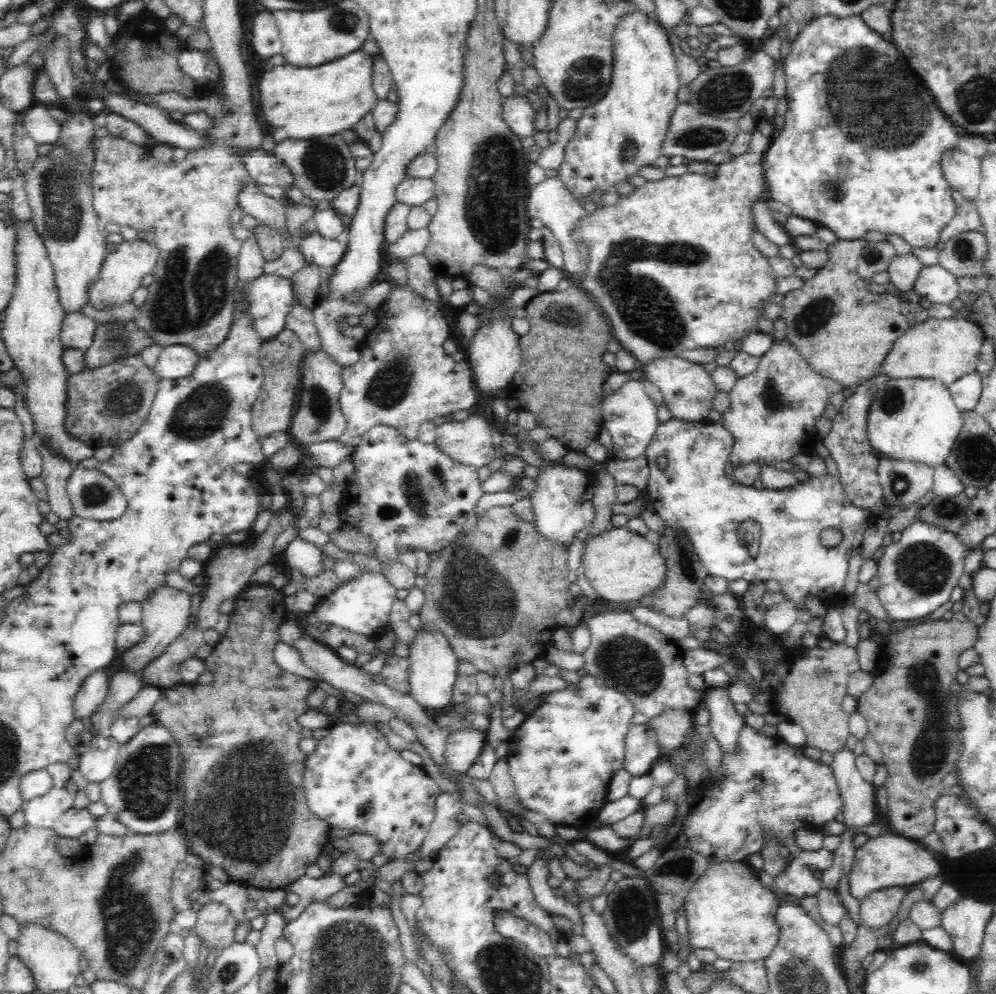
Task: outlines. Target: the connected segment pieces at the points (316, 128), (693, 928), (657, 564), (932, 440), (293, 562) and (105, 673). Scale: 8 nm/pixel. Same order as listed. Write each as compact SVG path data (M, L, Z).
M361 48L346 56L312 68L300 68L290 64L267 70L258 80L260 110L272 128L285 128L287 136L294 140L308 140L316 136L332 136L342 130L355 128L365 114L372 112L378 102L372 87L372 71L375 55Z
M710 862L710 866L702 876L699 876L690 892L685 897L684 910L688 920L688 929L692 935L691 945L693 949L710 949L716 953L718 959L734 962L760 962L765 961L780 940L780 928L776 923L780 898L776 891L766 888L759 881L755 869L746 862Z
M626 526L612 527L592 537L584 549L581 561L580 569L597 597L610 605L625 605L636 601L639 604L641 598L662 588L668 574L668 567L659 547L646 539L645 535L632 532Z
M903 378L886 381L874 392L874 400L866 416L867 440L880 457L924 464L932 469L947 464L948 456L963 428L963 412L958 410L949 387L934 379Z
M298 537L285 546L280 556L289 570L297 569L308 580L318 578L325 571L321 548Z
M102 668L88 674L82 682L73 700L74 717L88 718L97 710L97 706L106 698L109 688L110 670Z

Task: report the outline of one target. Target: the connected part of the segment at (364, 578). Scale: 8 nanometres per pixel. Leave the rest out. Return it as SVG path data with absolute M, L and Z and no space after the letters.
M363 570L356 580L341 583L331 595L321 597L313 612L324 623L377 639L390 628L390 610L392 603L398 600L396 590L384 575Z

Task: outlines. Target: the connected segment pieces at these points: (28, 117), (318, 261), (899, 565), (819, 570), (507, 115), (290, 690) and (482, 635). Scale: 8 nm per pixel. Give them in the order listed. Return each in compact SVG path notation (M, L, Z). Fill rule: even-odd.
M33 105L20 112L20 121L37 144L53 144L61 131L61 125L50 115L49 106Z
M313 224L309 226L310 234L307 236L300 235L298 243L298 251L301 252L305 262L318 265L322 269L336 266L346 252L346 244L330 242L314 230Z
M914 521L901 531L901 539L882 547L877 575L880 577L880 586L876 591L880 604L888 613L888 620L914 620L926 618L937 608L950 601L954 587L959 585L960 578L965 572L965 556L967 549L957 538L954 532L948 532L935 524Z
M671 416L670 420L660 423L645 451L649 467L649 480L645 489L648 508L662 518L676 537L686 535L690 539L694 553L710 576L724 578L727 582L739 579L748 582L776 580L782 585L781 594L792 601L797 609L804 609L804 602L814 596L824 600L828 607L834 604L841 606L849 558L852 551L862 544L866 529L876 521L878 515L855 507L841 482L829 475L812 477L812 480L800 482L786 490L757 490L755 486L743 486L733 477L727 478L724 473L733 446L732 433L718 421L688 422ZM658 456L666 456L668 459L668 468L664 472L656 466ZM749 520L758 522L763 532L756 558L750 557L748 549L740 544L738 538L738 527ZM825 528L837 528L841 532L842 540L837 546L827 548L822 545L820 532Z
M514 96L504 100L503 119L510 131L520 140L532 137L536 132L534 126L535 111L532 109L528 98Z
M268 578L263 584L250 582L245 590L234 598L233 611L229 618L229 627L223 634L222 640L215 644L213 651L205 659L207 670L212 672L214 682L208 685L202 685L198 682L193 684L180 684L178 686L163 689L163 695L153 706L151 716L155 722L165 726L172 736L179 741L180 750L183 754L183 765L179 774L180 791L182 793L182 810L184 818L180 817L181 829L186 835L189 843L190 852L197 854L202 860L205 860L207 867L218 866L223 868L230 880L238 881L245 887L264 890L274 890L292 884L304 876L306 868L318 860L324 846L329 842L331 826L324 820L319 819L307 805L305 797L305 788L303 787L303 778L305 771L305 762L307 755L299 747L302 738L302 729L298 723L299 717L310 710L306 703L307 696L318 688L314 681L304 680L286 670L282 670L276 663L273 652L276 643L280 641L279 627L286 622L286 605L284 602L285 594L283 590L276 590L270 584Z
M496 506L494 508L488 508L480 518L477 518L475 528L470 534L458 535L456 540L452 541L446 548L439 550L435 553L430 553L430 568L426 572L426 580L428 585L424 588L423 593L425 596L424 604L419 612L421 618L421 628L424 631L438 631L448 639L450 647L454 651L454 654L458 657L459 662L469 662L474 664L478 670L491 674L492 676L499 676L504 678L506 675L511 674L513 670L516 670L520 664L532 662L532 658L536 658L536 650L524 650L522 654L514 654L514 652L520 652L514 650L514 648L506 648L506 646L524 646L524 644L534 644L534 634L544 630L544 628L552 628L556 626L554 619L557 614L572 605L573 600L576 598L570 592L570 585L573 584L569 580L569 564L568 564L568 544L560 544L559 542L552 542L545 536L542 536L535 527L533 522L523 522L518 519L518 516L513 514L511 506Z

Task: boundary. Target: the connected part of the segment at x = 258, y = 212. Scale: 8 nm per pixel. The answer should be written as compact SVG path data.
M244 182L240 186L240 192L238 192L238 207L240 207L245 214L250 214L256 218L259 224L265 224L276 228L276 230L282 233L283 239L286 239L286 215L287 210L284 209L284 205L280 201L273 197L264 195L259 189L258 184L254 182Z

